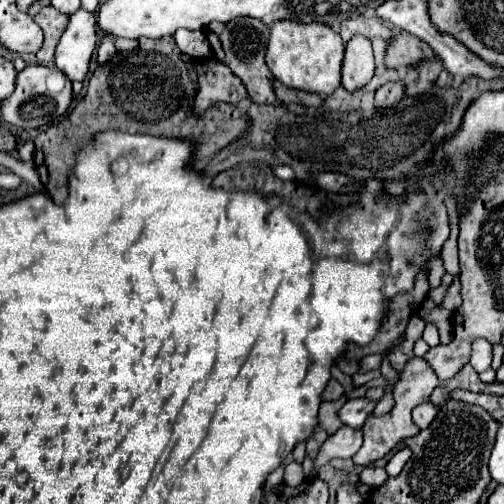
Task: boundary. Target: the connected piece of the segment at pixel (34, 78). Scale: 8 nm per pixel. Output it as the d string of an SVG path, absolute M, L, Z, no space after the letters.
M29 64L25 66L23 72L17 74L17 86L15 92L1 102L1 114L3 118L25 130L49 126L57 118L61 118L67 108L71 106L71 80L57 68L53 66L43 66L43 64Z

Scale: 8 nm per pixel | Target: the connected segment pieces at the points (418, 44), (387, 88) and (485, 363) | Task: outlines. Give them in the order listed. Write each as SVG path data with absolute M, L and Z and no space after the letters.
M409 32L399 34L385 54L385 66L391 70L413 68L423 60L433 60L433 50L429 48L429 44Z
M387 82L375 92L375 108L393 108L403 98L403 82Z
M473 340L469 364L477 372L483 372L483 370L487 370L491 366L491 344L487 340Z

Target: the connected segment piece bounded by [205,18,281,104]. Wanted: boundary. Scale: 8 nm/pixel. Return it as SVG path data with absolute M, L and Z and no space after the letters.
M241 18L241 20L231 20L229 24L213 22L205 30L207 40L217 54L219 60L223 60L233 74L237 74L243 84L249 88L249 96L257 104L281 104L275 96L273 90L273 74L269 72L265 64L265 48L269 44L269 26L261 24L261 20L251 20L251 18Z

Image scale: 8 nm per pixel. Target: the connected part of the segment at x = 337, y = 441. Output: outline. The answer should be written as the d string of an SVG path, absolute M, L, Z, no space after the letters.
M349 426L339 428L319 448L317 458L313 462L313 476L317 476L319 468L325 466L331 458L351 458L361 448L361 444L363 444L361 430L353 430Z

